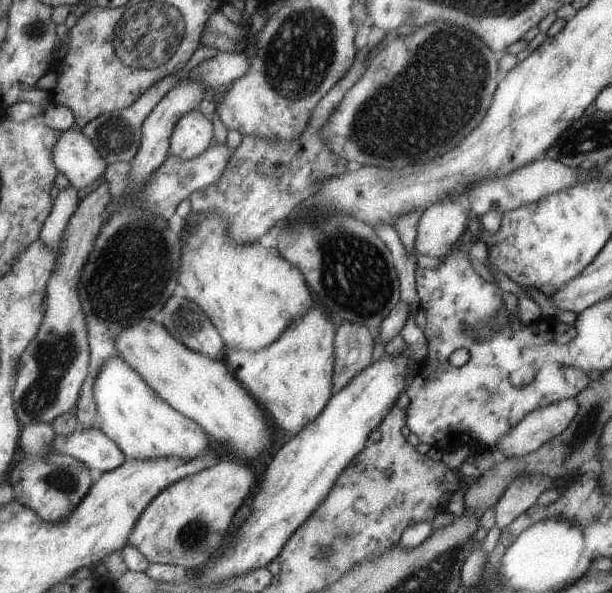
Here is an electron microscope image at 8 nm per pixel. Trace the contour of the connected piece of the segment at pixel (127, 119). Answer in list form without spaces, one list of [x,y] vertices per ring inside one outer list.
[[[206,46],[198,47],[192,52],[190,58],[180,70],[168,73],[166,76],[160,78],[160,80],[153,82],[130,106],[122,110],[99,114],[81,127],[81,131],[92,141],[92,146],[101,156],[101,159],[107,165],[116,161],[131,162],[131,160],[134,160],[141,137],[140,125],[144,118],[150,114],[150,110],[158,104],[158,101],[166,94],[167,90],[170,90],[171,86],[174,86],[183,78],[183,74],[192,70],[200,62],[215,56],[217,52],[216,48],[208,48]]]

